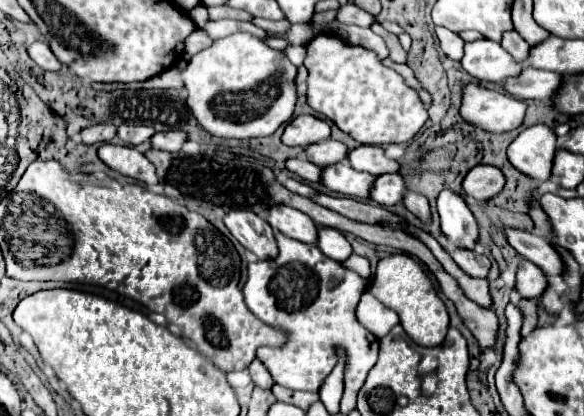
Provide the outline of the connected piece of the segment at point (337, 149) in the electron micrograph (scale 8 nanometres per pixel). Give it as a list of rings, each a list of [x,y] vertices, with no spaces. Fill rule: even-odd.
[[[333,139],[319,141],[319,145],[311,145],[305,149],[305,157],[309,161],[315,161],[321,167],[343,161],[347,157],[347,153],[349,153],[347,145],[343,145],[341,141],[333,141]]]

